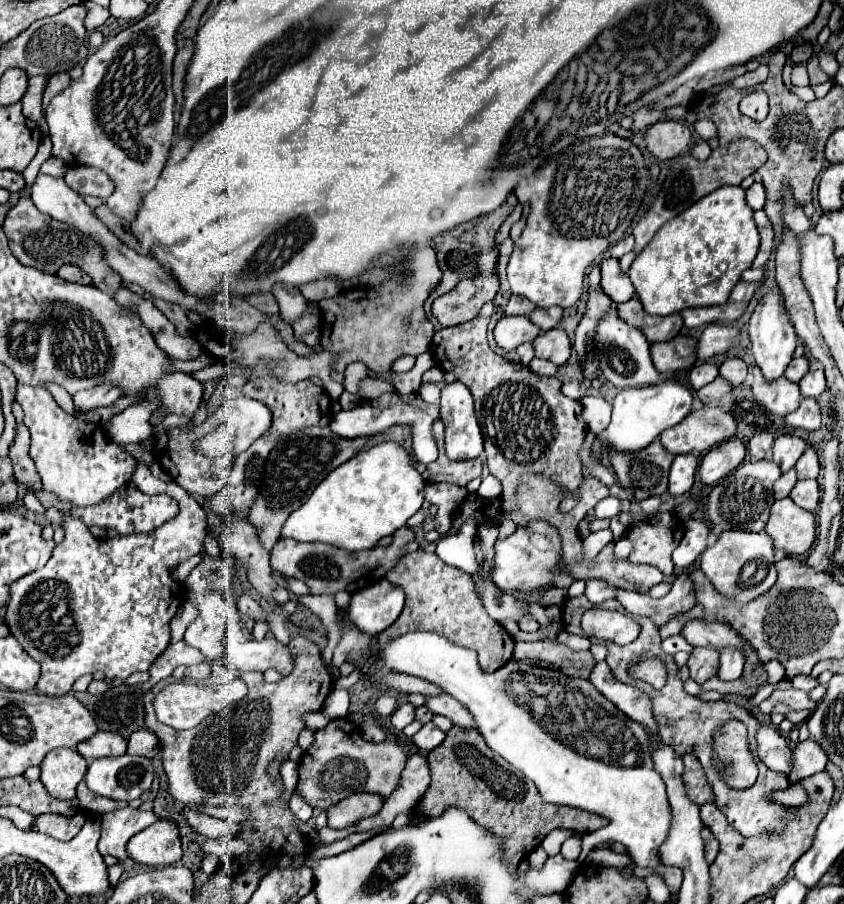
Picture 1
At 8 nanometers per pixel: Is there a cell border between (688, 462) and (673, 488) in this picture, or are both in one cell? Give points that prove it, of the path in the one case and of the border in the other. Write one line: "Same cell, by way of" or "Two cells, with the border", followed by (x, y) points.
Same cell, by way of (683, 477), (677, 487)

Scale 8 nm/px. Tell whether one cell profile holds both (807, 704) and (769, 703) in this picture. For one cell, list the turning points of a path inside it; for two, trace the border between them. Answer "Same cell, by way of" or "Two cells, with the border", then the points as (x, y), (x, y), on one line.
Same cell, by way of (785, 698)

